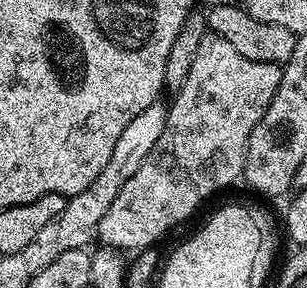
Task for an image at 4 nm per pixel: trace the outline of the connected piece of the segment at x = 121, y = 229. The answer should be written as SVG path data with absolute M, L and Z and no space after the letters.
M207 33L204 41L200 41L200 49L196 49L196 57L192 60L192 69L188 69L188 77L184 81L184 85L180 85L180 89L173 92L171 99L174 100L169 100L166 124L164 125L164 133L160 133L160 141L156 141L156 145L152 145L152 153L148 153L148 157L144 157L144 165L140 165L140 169L136 169L136 173L132 173L132 177L128 177L128 182L124 185L124 189L120 189L120 193L116 193L116 201L112 201L112 205L108 205L108 213L104 213L104 217L100 217L100 225L96 232L97 242L102 242L99 244L103 248L117 249L123 253L137 253L146 247L155 246L159 242L157 239L164 238L177 223L184 222L209 195L214 195L217 191L224 190L229 183L234 183L237 179L239 182L243 178L242 166L246 160L248 137L252 133L256 121L260 121L260 117L264 117L264 113L268 109L268 105L272 101L272 97L276 93L281 80L282 67L279 64L252 61L248 57L243 57L240 53L236 53L235 47L228 45L228 41L224 41L219 35Z

